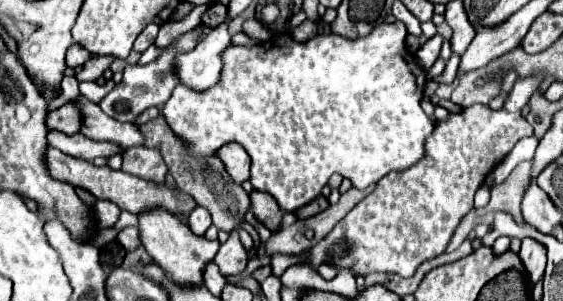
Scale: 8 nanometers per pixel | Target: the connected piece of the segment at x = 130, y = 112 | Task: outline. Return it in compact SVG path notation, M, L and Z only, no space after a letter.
M191 30L183 36L179 36L171 46L161 50L161 56L147 64L147 66L127 66L123 72L123 82L117 84L101 102L99 108L119 120L119 122L133 122L145 108L149 106L159 106L165 104L165 98L169 98L169 94L173 92L173 88L177 86L177 82L173 82L173 74L169 74L169 62L173 60L173 54L177 54L177 50L191 50L195 44L199 42L199 30Z

